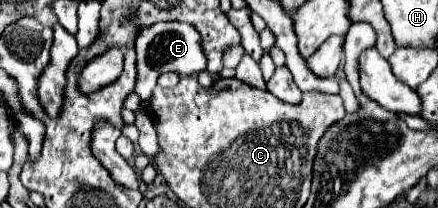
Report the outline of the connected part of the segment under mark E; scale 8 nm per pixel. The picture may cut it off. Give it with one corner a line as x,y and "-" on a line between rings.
158,22
150,28
144,28
136,38
136,54
138,54
138,84
136,94
142,100
152,96
156,88
156,78
162,72
178,72
180,76
198,76
206,70
206,54
202,50
200,32
192,24
184,22

